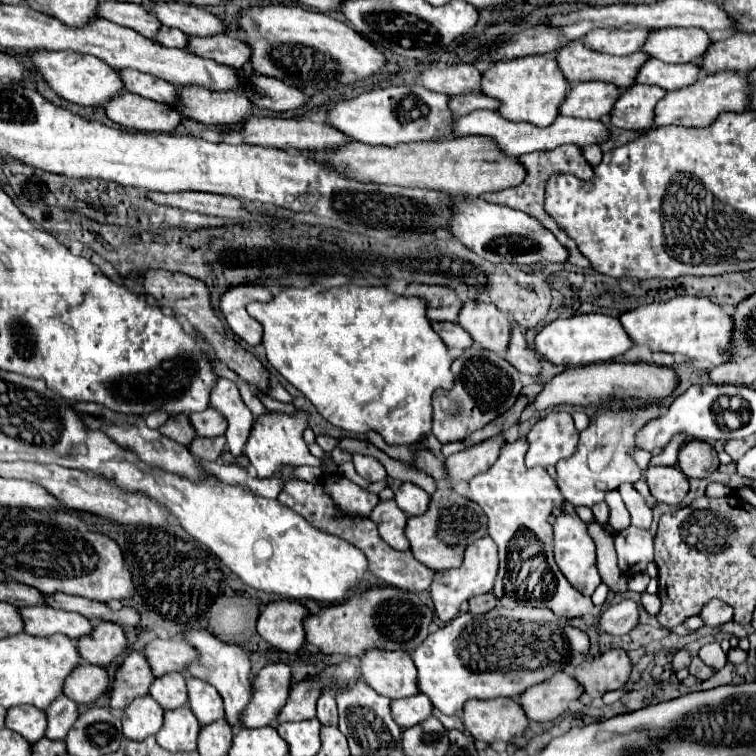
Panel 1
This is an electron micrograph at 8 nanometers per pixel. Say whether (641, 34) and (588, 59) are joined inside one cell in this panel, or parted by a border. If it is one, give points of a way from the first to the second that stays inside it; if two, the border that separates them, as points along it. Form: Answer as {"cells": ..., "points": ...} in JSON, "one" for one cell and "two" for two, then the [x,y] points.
{"cells":"two","points":[[583,40],[584,44],[587,47],[589,47],[589,49],[594,49],[598,52],[606,53],[609,55],[627,56],[642,50]]}

